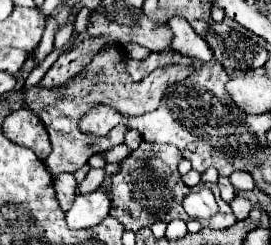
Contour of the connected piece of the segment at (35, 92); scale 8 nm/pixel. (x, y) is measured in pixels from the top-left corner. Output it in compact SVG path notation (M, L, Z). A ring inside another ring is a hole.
M105 45L97 53L97 57L93 57L93 61L87 65L87 69L81 75L77 75L75 79L71 79L65 87L61 87L61 89L39 89L35 85L35 87L29 87L25 91L25 107L35 111L37 117L43 121L43 125L49 133L51 145L53 145L51 155L45 159L45 167L51 173L63 173L63 171L75 173L87 163L87 159L93 153L107 151L107 149L123 143L123 137L127 133L125 125L117 125L109 133L109 137L97 137L91 133L83 133L79 129L79 121L89 109L93 109L95 105L109 105L109 107L117 109L119 113L145 115L147 111L153 111L159 105L159 99L161 99L163 91L167 89L167 85L181 81L183 77L193 73L193 67L169 65L169 67L163 67L159 71L153 71L153 75L149 75L149 79L135 83L125 73L125 61L127 61L127 55L125 55L125 49L121 45Z

